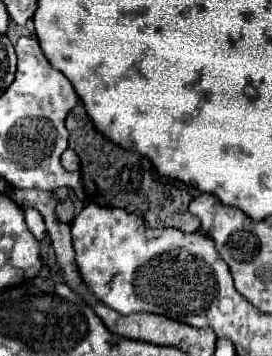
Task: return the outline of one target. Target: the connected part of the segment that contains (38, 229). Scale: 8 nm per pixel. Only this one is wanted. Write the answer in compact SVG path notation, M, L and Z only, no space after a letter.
M24 209L24 215L26 215L26 223L28 223L30 233L36 237L36 241L42 241L44 239L42 215L38 215L38 211L34 211L34 209Z

